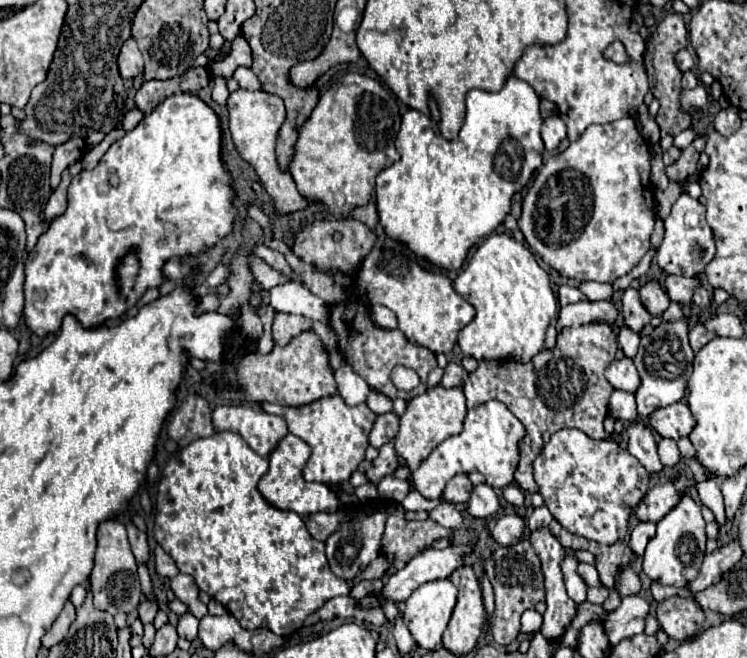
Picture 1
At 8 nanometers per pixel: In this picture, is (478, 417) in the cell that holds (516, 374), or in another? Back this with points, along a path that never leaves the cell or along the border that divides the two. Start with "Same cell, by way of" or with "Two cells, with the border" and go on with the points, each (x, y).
Two cells, with the border (468, 409), (476, 408), (489, 400), (498, 400), (503, 402), (525, 426), (526, 436), (520, 443), (520, 460), (514, 473), (514, 483)

